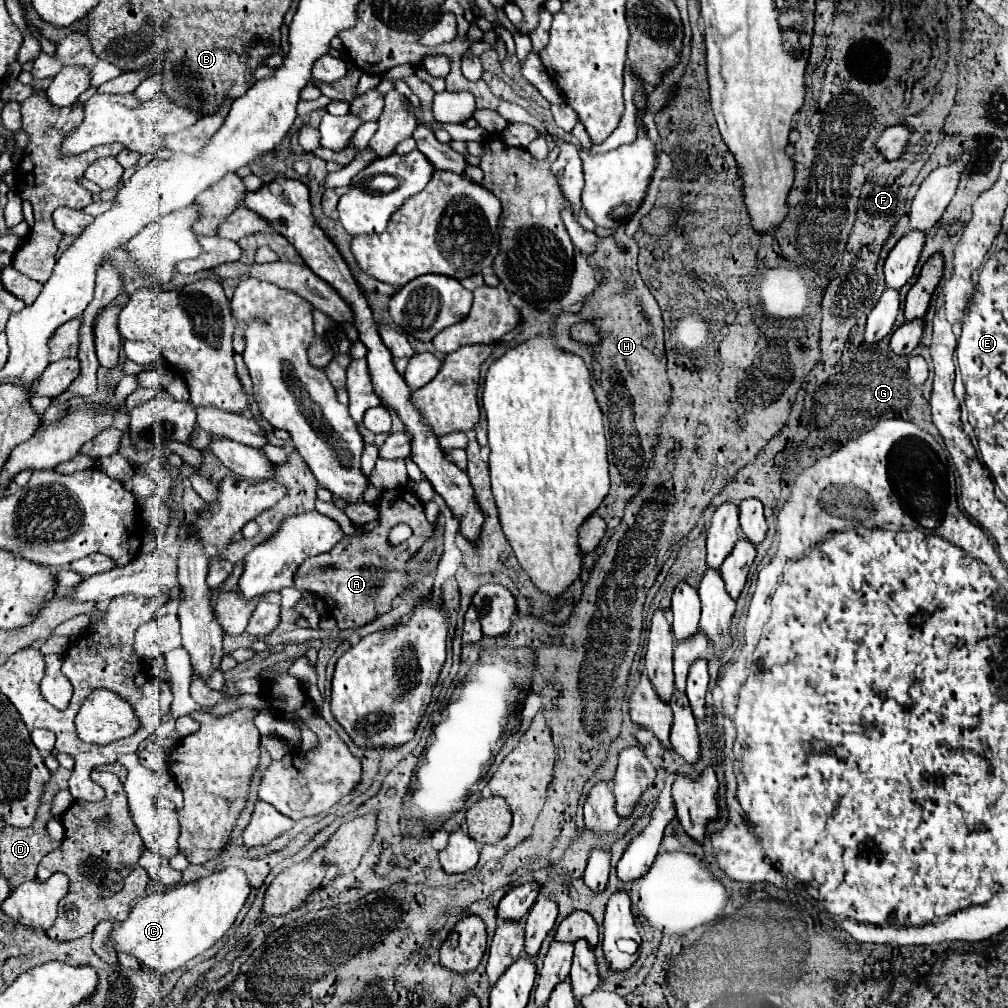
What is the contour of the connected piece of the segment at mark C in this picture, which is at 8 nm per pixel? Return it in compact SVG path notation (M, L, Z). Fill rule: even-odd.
M230 868L214 872L194 884L170 888L164 894L144 896L132 906L128 918L112 928L106 946L114 952L134 956L156 974L168 974L212 948L234 924L248 894L250 886L246 874L238 868Z

